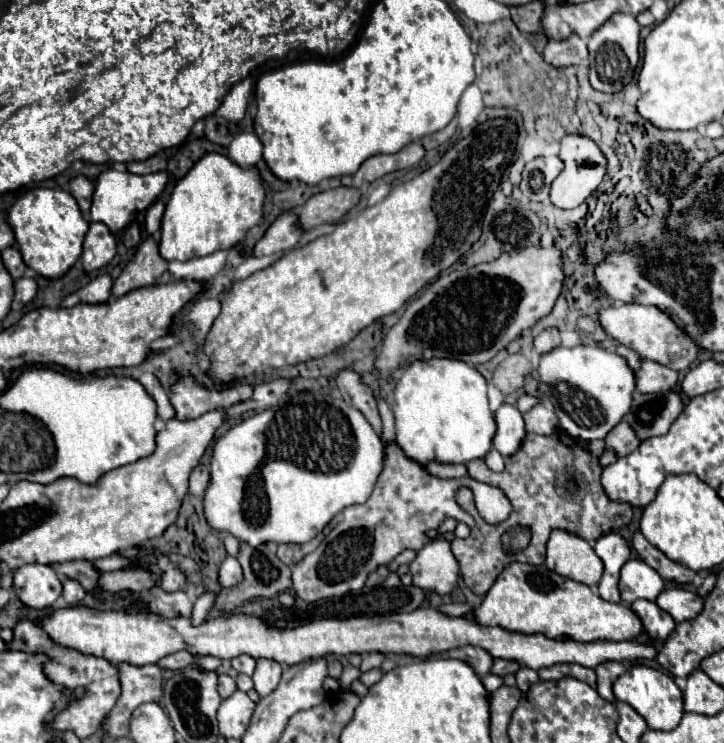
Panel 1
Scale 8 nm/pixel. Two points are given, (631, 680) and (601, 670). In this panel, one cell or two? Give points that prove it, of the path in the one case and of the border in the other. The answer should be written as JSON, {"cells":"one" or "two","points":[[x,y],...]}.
{"cells":"two","points":[[615,701],[613,692],[614,683],[616,682],[616,679],[620,678],[620,675],[623,675],[627,671],[627,667]]}

